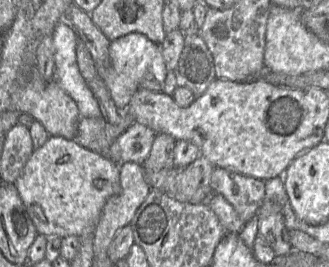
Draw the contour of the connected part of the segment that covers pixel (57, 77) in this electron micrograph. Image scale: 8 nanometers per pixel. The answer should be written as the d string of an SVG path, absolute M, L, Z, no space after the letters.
M59 21L52 38L55 54L54 80L75 101L81 118L101 117L99 104L79 71L76 33L65 22Z

